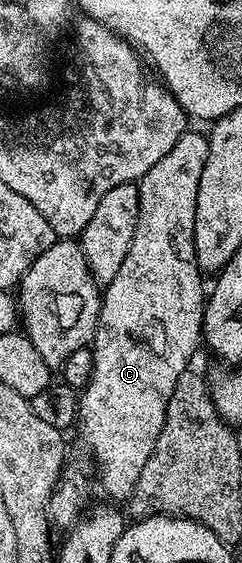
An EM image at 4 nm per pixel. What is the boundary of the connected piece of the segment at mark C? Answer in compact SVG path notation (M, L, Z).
M185 132L178 144L174 144L174 148L170 148L170 152L166 152L166 156L162 156L162 160L158 160L158 164L154 164L154 168L150 168L138 183L138 228L134 228L134 240L130 252L126 252L126 260L122 260L122 268L118 268L118 276L114 276L112 283L102 290L100 322L90 343L92 376L79 395L80 447L73 458L71 455L65 461L64 472L48 505L48 517L53 527L75 526L82 514L80 509L91 500L96 490L96 482L106 497L113 498L113 503L120 504L132 497L134 484L138 484L138 476L158 444L178 376L190 369L196 349L201 349L206 278L196 263L194 212L198 204L198 180L202 180L202 168L208 155L208 140L203 133L192 133Z

